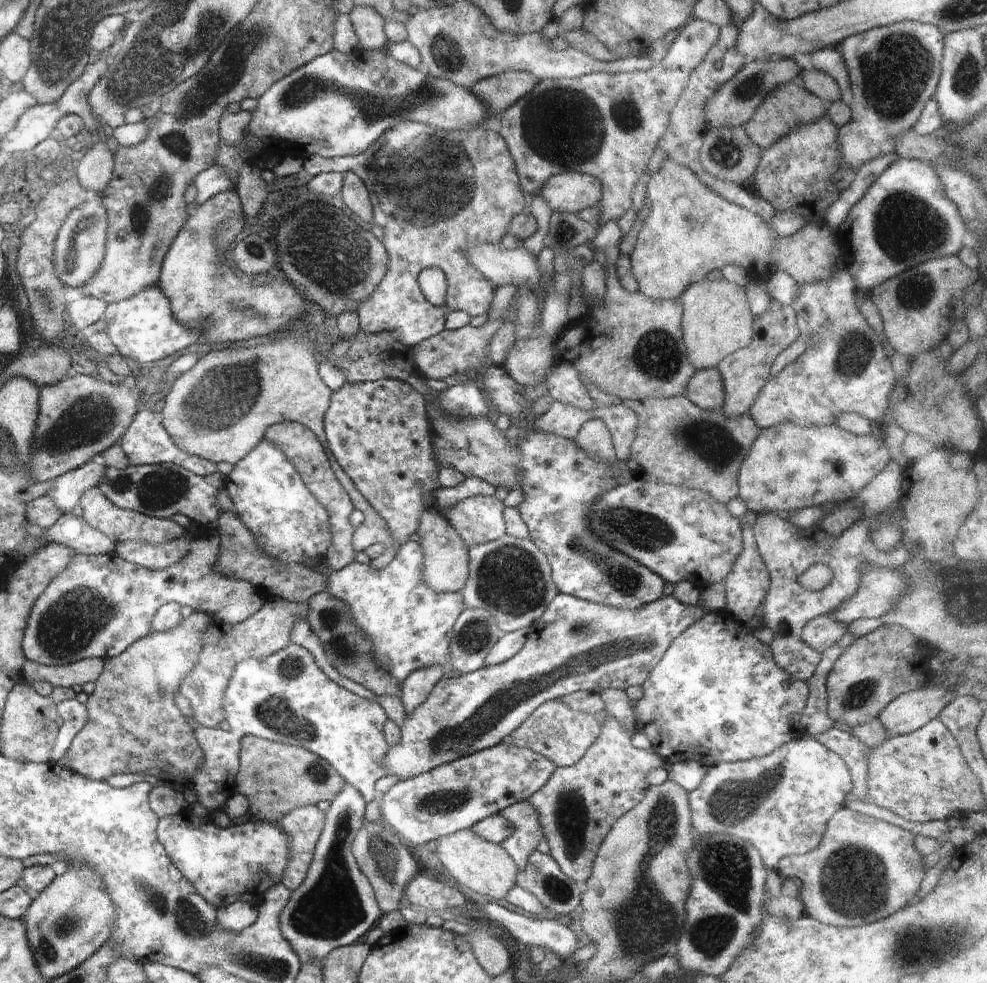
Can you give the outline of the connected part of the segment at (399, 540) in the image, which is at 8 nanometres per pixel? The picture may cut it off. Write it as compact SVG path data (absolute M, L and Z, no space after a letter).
M378 379L377 381L364 381L360 384L352 384L346 381L344 386L341 386L340 390L332 393L331 403L329 404L328 410L325 412L324 418L323 425L325 426L325 435L328 439L331 451L334 453L335 459L342 467L342 470L344 470L344 472L352 479L358 492L366 498L377 515L386 521L386 526L391 534L391 541L396 547L395 552L397 553L402 546L411 540L410 536L419 529L420 519L422 518L425 509L428 508L428 506L425 507L424 500L429 501L430 504L433 505L437 492L442 488L439 483L440 468L435 461L433 444L431 443L431 436L429 435L429 433L432 432L432 426L427 417L426 398L424 398L423 394L420 394L420 392L418 392L413 386L410 386L407 382L400 379Z

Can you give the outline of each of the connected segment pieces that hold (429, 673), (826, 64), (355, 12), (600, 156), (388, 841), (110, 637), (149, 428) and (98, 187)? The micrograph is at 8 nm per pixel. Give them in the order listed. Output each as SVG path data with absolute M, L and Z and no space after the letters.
M428 667L414 671L407 679L403 680L400 699L407 716L423 703L442 675L442 667Z
M838 48L820 49L808 55L808 62L814 69L824 71L837 82L841 97L850 104L852 102L851 80L844 64L843 56Z
M354 5L349 14L352 30L355 30L360 48L365 51L384 49L389 46L385 35L385 20L369 6Z
M692 18L670 44L668 54L658 55L658 65L650 70L631 73L588 73L575 79L544 79L528 94L519 98L500 114L498 134L506 141L526 194L539 194L548 177L576 171L595 176L602 185L599 226L610 220L619 222L632 206L630 195L640 176L648 174L648 162L657 150L661 136L667 131L669 116L692 71L704 60L709 48L719 39L719 26L707 20Z
M364 820L364 824L354 837L351 849L362 874L368 878L374 889L376 902L383 914L400 910L403 906L403 892L407 884L422 871L414 862L408 843L381 821Z
M209 530L197 537L187 548L187 553L178 562L163 569L149 569L124 560L115 550L105 555L76 553L70 565L52 581L48 594L32 605L32 622L28 623L28 638L23 638L27 661L43 665L70 665L92 657L107 659L118 657L132 644L153 632L152 619L156 611L169 602L190 606L195 611L208 613L215 622L238 625L264 606L260 590L244 579L222 574L217 568L221 552L221 536L217 530Z
M150 408L140 410L135 414L131 426L121 436L122 443L120 446L127 456L129 465L155 465L172 463L186 467L197 475L209 475L218 472L216 463L200 458L196 455L188 454L180 450L174 441L170 438L168 431L163 427L160 411L153 412Z
M89 142L90 151L76 163L74 174L86 190L100 194L110 183L115 170L114 156L107 148L107 142Z

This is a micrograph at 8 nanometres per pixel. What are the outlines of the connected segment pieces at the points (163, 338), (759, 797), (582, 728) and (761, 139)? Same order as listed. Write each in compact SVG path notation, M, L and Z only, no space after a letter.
M156 286L139 292L136 296L113 303L107 303L102 322L105 332L117 348L122 358L136 360L143 365L151 365L178 350L186 350L190 344L198 342L197 329L184 328L172 316L168 299Z
M802 735L766 756L709 767L698 788L689 793L691 821L698 836L730 832L752 842L764 866L774 868L784 856L804 854L820 845L827 822L844 806L843 798L850 790L853 780L846 763L820 741Z
M554 699L537 706L536 710L533 710L503 742L529 748L549 758L557 767L569 767L576 764L586 754L590 745L594 744L600 734L601 726L608 717L612 716L606 709L600 713L583 713Z
M798 80L788 81L783 85L776 85L775 89L765 94L752 118L745 124L745 131L753 143L760 148L768 148L776 138L787 133L794 125L823 117L826 114L826 106L826 102L812 94Z

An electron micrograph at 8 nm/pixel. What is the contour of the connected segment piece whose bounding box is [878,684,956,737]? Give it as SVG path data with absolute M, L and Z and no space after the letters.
M945 684L930 685L922 687L918 690L912 690L898 695L893 698L880 713L880 722L889 732L889 736L903 735L922 728L927 722L938 718L940 711L954 698L956 695L946 688Z

